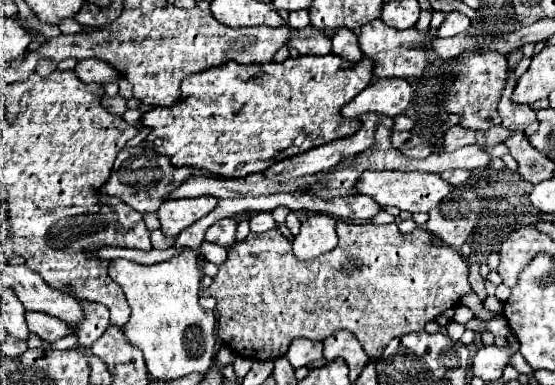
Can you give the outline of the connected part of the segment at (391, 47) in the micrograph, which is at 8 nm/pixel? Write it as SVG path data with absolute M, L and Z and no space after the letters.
M376 19L376 21L372 21L372 23L368 23L360 29L358 41L360 41L362 53L374 61L374 71L372 71L374 77L378 77L378 79L386 79L386 77L408 79L408 77L422 77L424 67L428 65L428 61L424 61L426 51L416 47L416 45L426 43L432 37L436 37L436 35L430 35L428 31L424 35L420 35L414 27L404 29L404 31L396 31L388 25L384 25L380 19Z

